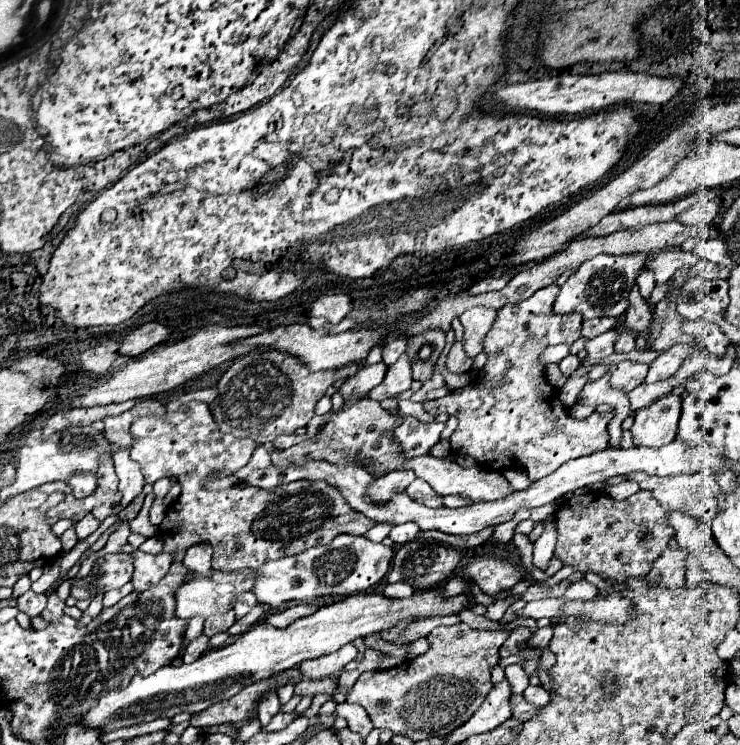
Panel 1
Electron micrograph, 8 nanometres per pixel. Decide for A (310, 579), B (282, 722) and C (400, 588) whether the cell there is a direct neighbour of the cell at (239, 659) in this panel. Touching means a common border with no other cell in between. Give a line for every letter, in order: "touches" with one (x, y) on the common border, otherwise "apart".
A: touches (343, 597)
B: apart
C: touches (397, 597)

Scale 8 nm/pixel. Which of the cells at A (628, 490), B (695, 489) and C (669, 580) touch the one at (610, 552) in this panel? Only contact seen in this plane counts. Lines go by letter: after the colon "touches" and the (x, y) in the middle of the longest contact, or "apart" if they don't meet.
A: touches (621, 499)
B: touches (652, 495)
C: touches (654, 561)

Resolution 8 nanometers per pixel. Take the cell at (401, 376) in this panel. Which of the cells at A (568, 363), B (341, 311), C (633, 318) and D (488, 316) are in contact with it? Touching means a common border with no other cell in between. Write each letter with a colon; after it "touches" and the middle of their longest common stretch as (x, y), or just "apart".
A: apart
B: apart
C: apart
D: apart

